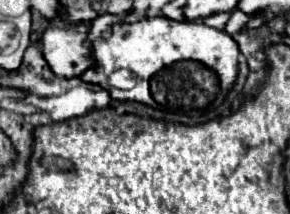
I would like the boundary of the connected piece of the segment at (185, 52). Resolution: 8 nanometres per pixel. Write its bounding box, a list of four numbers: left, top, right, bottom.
[83,18,239,106]

